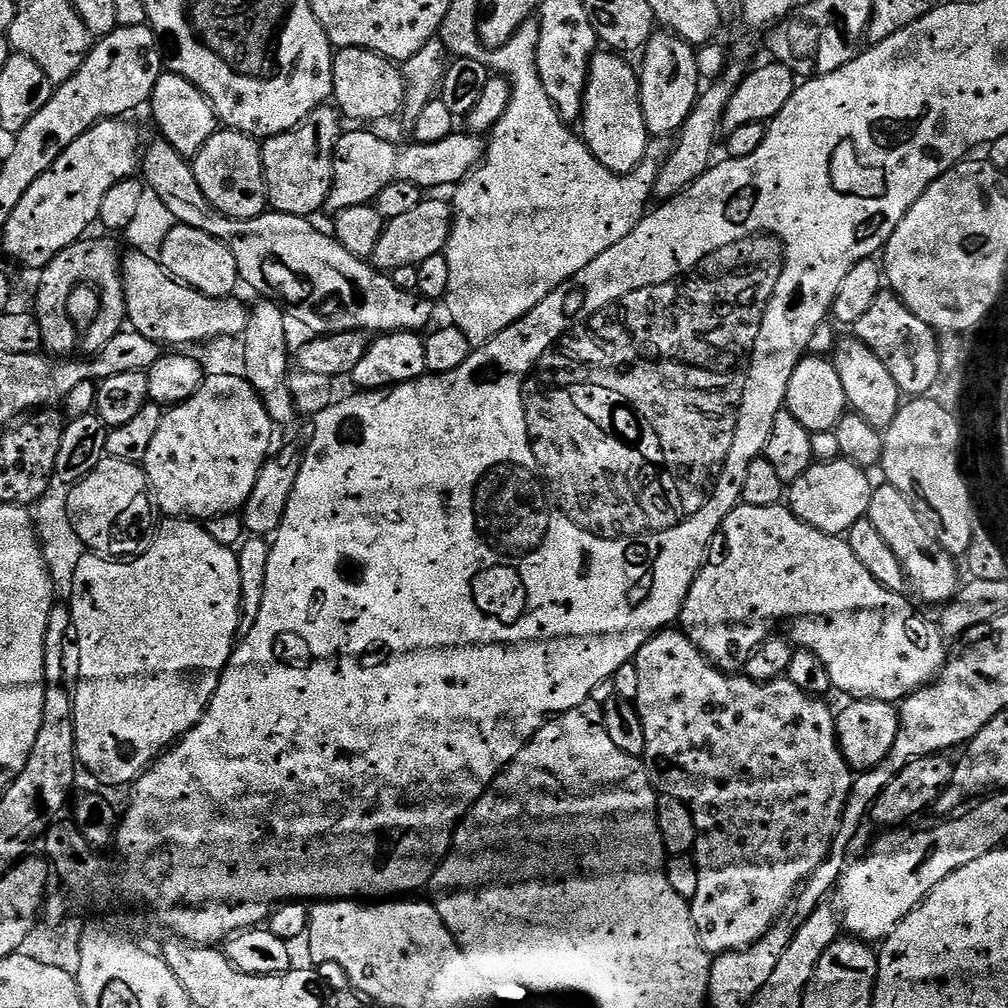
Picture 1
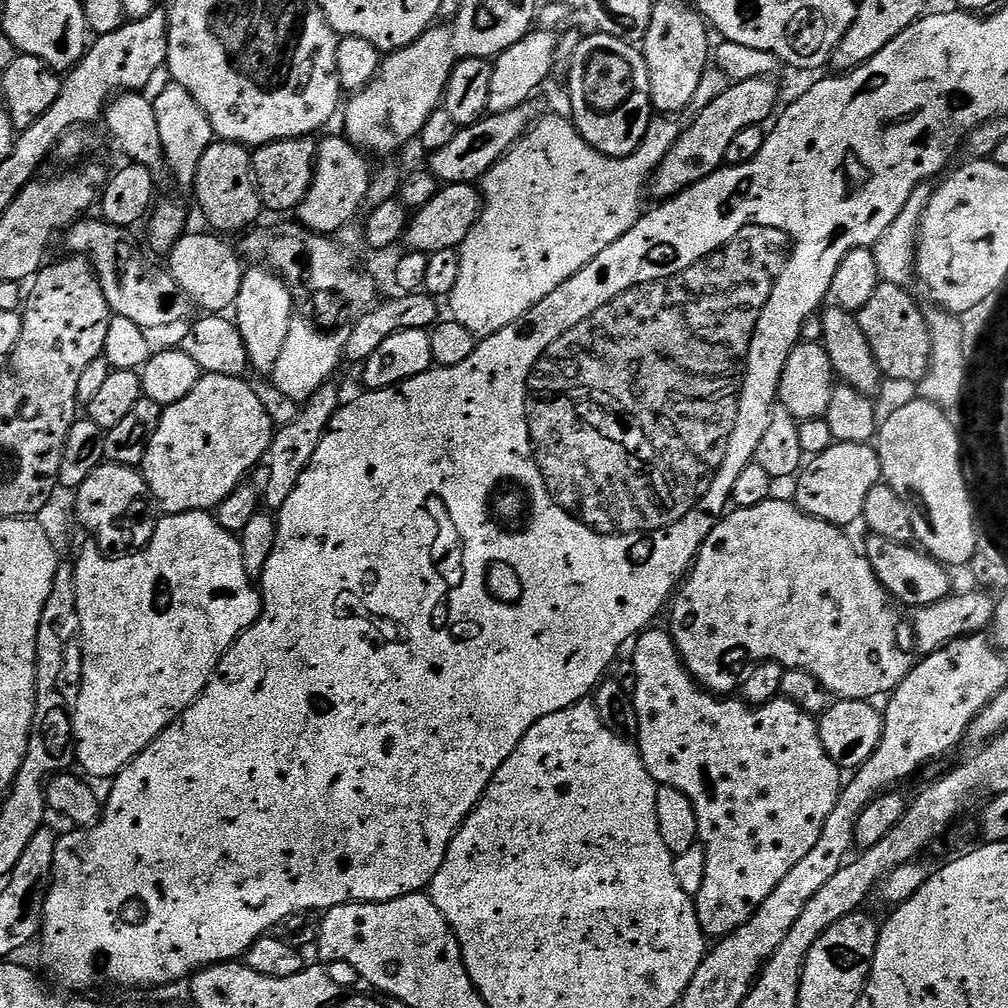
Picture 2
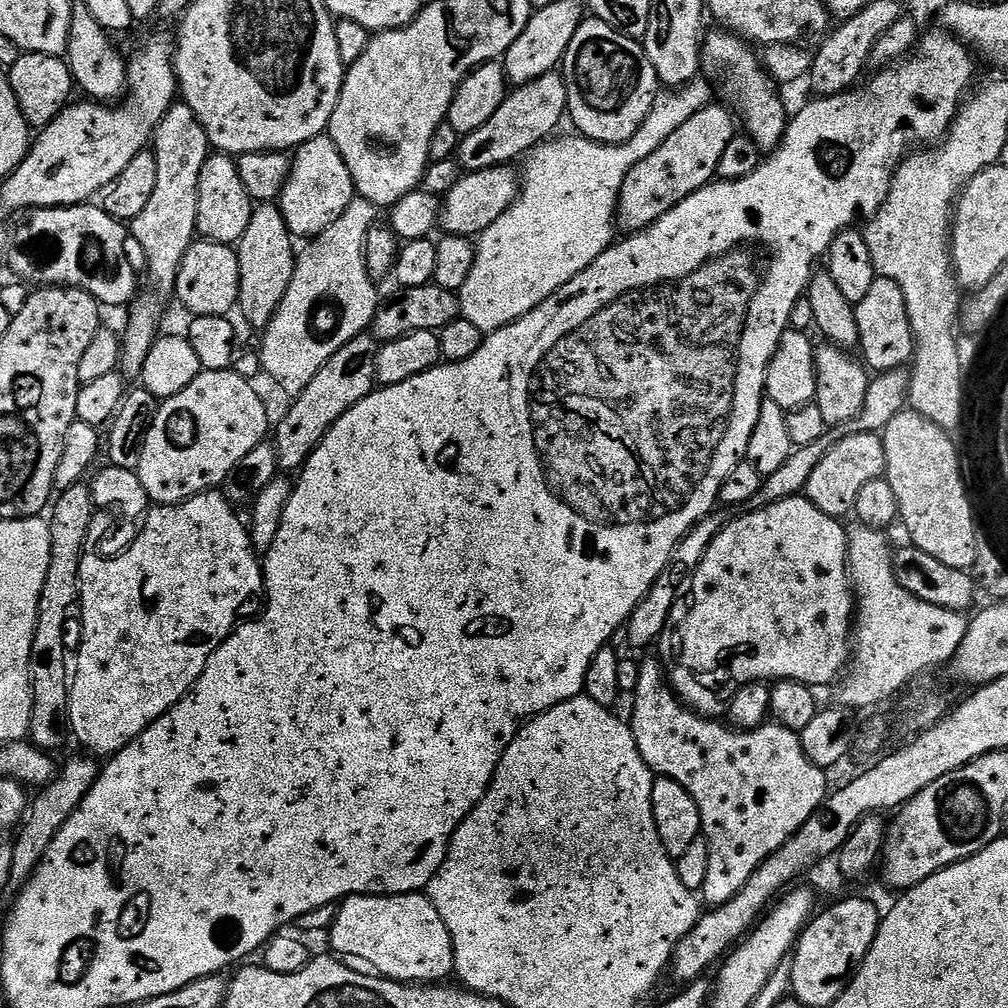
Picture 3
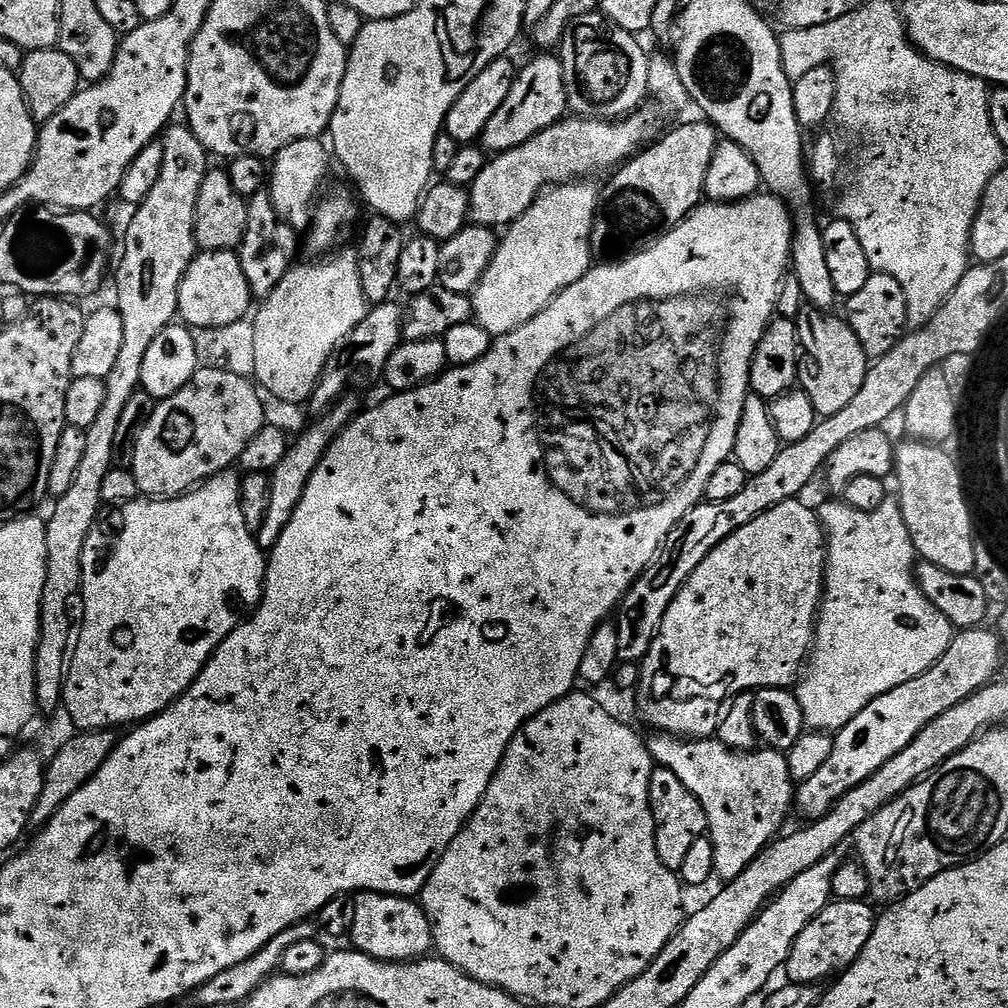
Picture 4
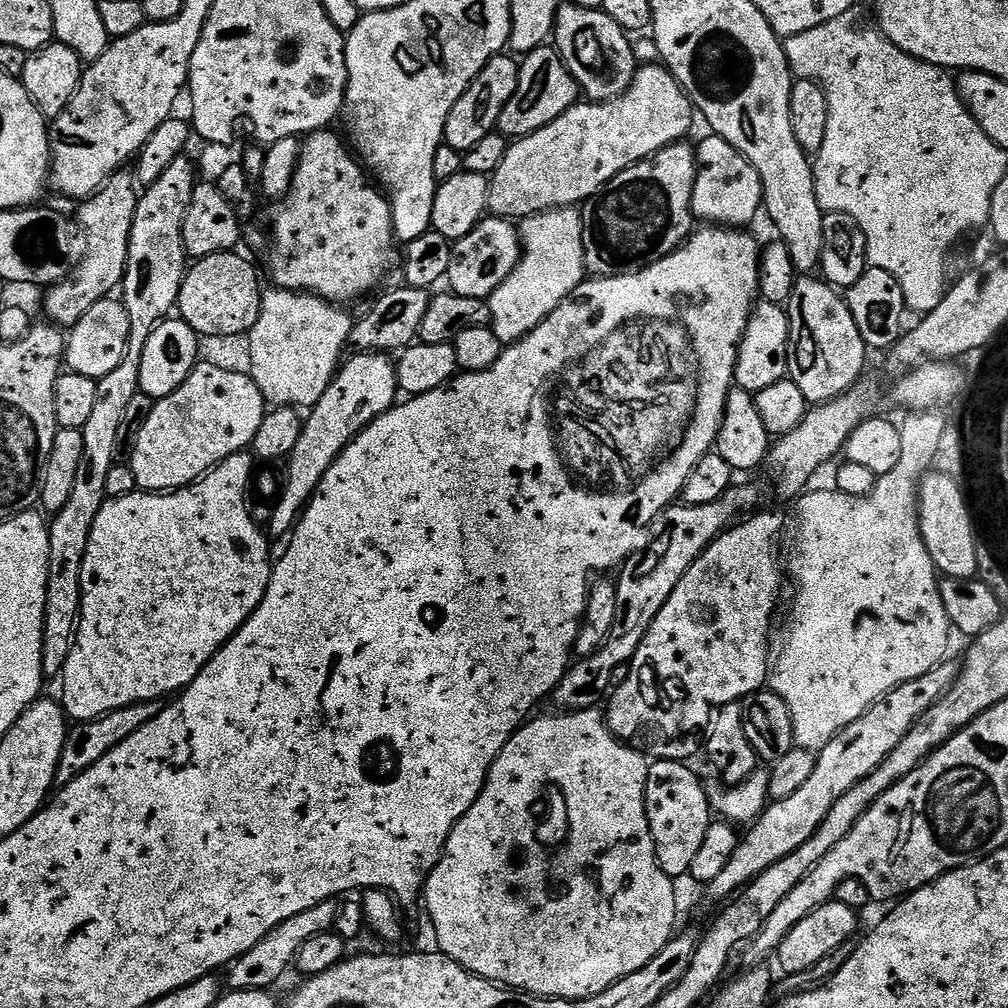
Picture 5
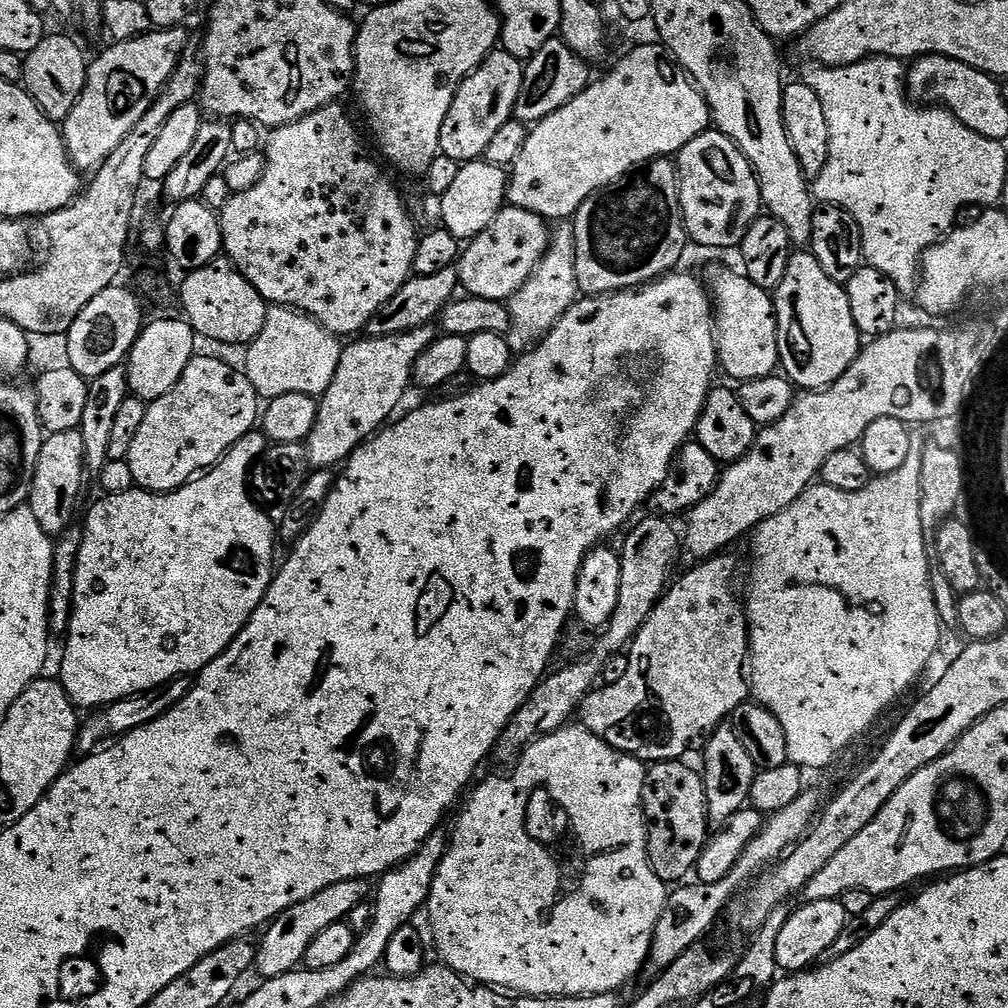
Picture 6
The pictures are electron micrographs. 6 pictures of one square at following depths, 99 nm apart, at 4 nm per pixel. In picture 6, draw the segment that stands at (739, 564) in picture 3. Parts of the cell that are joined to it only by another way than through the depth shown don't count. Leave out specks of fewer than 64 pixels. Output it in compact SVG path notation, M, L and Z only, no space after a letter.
M717 554L711 560L697 563L696 568L692 568L680 581L673 583L665 591L664 595L656 601L652 607L652 613L646 618L646 622L638 630L638 634L632 640L630 651L627 653L629 666L623 679L614 685L603 685L588 693L588 697L580 703L578 713L579 727L584 728L590 734L602 738L610 745L615 752L625 752L628 756L637 756L639 760L645 762L659 762L661 760L679 760L687 757L687 752L699 745L709 734L716 731L731 717L733 710L745 703L750 696L750 680L746 675L746 665L748 659L748 621L746 619L746 608L736 597L736 592L732 589L732 579L736 576L736 564L728 557L728 554Z

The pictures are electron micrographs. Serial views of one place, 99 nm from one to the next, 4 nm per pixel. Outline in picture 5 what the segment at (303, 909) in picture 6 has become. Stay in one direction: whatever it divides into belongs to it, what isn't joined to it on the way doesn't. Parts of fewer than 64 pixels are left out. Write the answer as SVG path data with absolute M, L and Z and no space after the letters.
M327 900L310 910L302 910L302 914L294 914L294 918L290 918L274 930L270 930L270 934L266 934L266 938L262 938L262 942L258 942L258 946L254 946L227 969L227 972L229 971L227 987L234 992L245 992L255 988L271 989L273 987L271 984L287 968L293 967L298 950L302 950L302 942L306 942L306 938L314 938L314 934L329 931L335 925L336 910L337 905L332 900Z

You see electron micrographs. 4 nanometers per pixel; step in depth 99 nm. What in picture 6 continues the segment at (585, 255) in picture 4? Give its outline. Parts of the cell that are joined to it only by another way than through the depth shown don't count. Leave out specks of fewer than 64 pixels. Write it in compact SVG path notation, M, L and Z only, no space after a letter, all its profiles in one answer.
M561 223L560 228L551 233L548 248L544 251L543 258L538 262L538 266L530 274L527 282L507 301L508 313L510 314L510 326L507 330L508 345L514 354L523 354L532 351L540 341L546 339L550 330L570 310L570 306L578 299L578 289L576 286L576 239L572 233L572 224Z

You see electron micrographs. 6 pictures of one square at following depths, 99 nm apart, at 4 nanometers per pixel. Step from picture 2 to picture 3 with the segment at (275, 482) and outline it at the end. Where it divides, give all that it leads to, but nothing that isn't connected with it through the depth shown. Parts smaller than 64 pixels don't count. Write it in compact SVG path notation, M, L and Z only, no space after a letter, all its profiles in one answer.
M361 334L346 342L346 346L342 346L342 350L334 353L326 366L322 366L322 370L314 374L310 386L306 386L306 390L291 401L292 409L277 424L275 421L274 443L281 473L292 474L303 468L308 461L308 455L320 445L330 426L334 426L334 422L338 422L338 418L342 418L346 410L358 406L362 398L374 391L377 387L377 351L378 341L371 334Z

